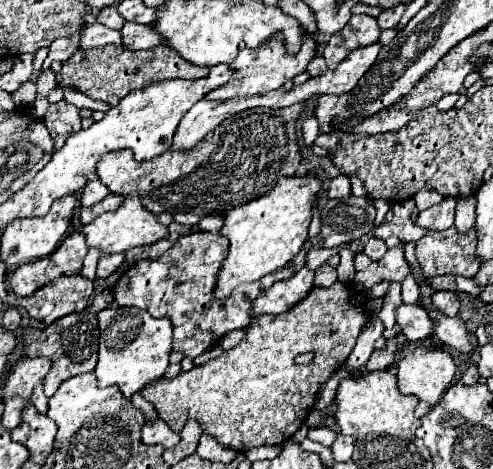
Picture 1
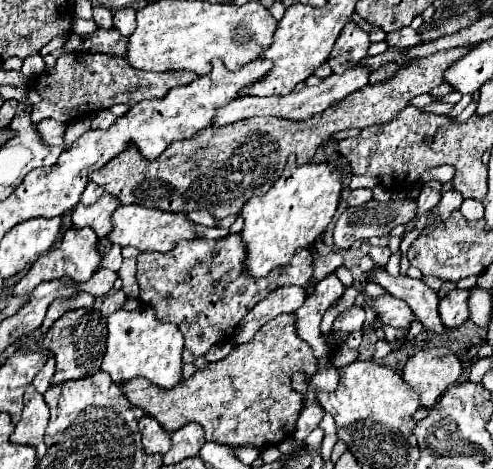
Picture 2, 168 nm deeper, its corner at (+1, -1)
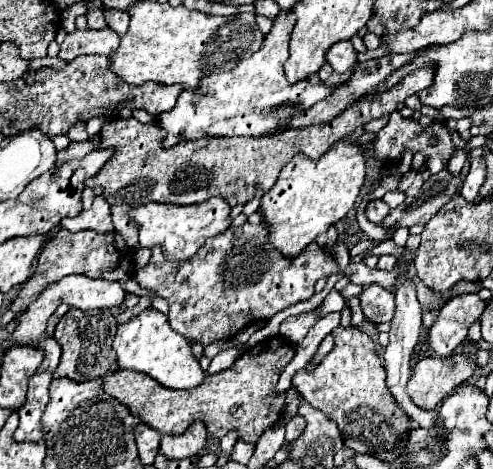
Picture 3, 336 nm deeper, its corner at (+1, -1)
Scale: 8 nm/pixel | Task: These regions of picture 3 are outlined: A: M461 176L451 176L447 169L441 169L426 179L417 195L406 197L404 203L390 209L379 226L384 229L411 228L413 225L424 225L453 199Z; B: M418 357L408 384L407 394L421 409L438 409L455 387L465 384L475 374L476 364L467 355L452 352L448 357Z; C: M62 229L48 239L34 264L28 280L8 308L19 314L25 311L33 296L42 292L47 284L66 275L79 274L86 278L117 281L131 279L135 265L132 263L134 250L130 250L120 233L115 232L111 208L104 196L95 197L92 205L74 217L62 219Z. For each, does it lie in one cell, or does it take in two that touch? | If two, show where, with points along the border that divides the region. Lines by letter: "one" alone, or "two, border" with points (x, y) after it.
A: one
B: one
C: two, border (62, 228), (73, 231), (93, 229), (100, 232), (114, 232)

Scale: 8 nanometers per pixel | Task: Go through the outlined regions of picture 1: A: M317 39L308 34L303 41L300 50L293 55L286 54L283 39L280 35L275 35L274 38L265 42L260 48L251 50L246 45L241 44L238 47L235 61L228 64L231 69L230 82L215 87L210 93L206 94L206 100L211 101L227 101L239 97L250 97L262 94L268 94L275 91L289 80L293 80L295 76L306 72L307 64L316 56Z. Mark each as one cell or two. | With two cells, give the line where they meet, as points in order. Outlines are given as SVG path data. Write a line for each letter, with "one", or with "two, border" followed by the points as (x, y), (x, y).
A: one

